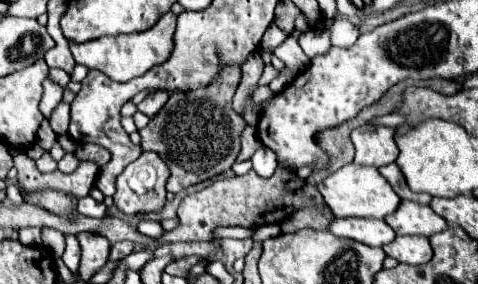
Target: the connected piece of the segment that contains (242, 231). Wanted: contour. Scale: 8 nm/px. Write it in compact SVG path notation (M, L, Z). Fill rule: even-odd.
M218 228L216 230L216 236L218 238L236 238L236 240L242 240L242 238L250 238L254 234L254 228Z

